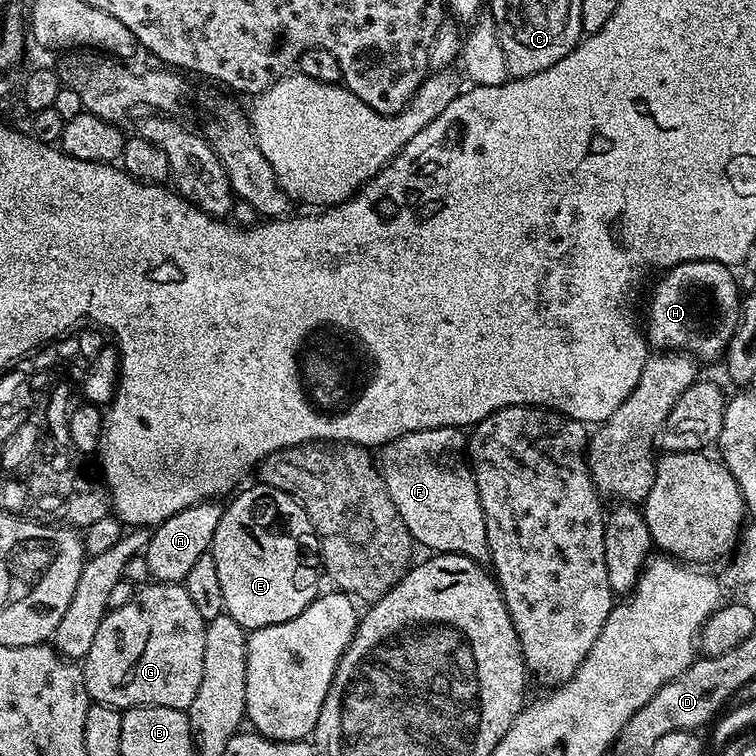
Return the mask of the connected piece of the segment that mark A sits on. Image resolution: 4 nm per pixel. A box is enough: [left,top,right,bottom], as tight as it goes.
[143,502,223,584]

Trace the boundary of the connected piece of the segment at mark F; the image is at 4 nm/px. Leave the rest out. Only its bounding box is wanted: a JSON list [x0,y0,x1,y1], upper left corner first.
[378,427,491,564]

